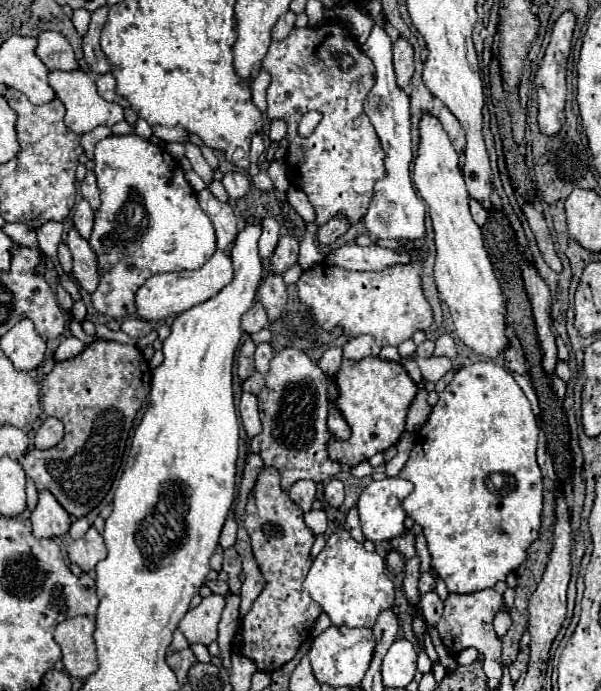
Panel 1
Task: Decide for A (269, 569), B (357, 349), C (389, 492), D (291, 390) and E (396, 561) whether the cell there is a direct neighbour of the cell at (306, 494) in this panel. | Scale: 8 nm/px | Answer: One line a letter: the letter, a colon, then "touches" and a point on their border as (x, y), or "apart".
A: touches (294, 502)
B: apart
C: apart
D: touches (300, 480)
E: apart

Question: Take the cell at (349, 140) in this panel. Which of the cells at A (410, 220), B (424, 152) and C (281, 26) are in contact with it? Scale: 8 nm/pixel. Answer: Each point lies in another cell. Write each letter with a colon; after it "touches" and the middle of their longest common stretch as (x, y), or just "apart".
A: touches (373, 128)
B: apart
C: touches (285, 37)

